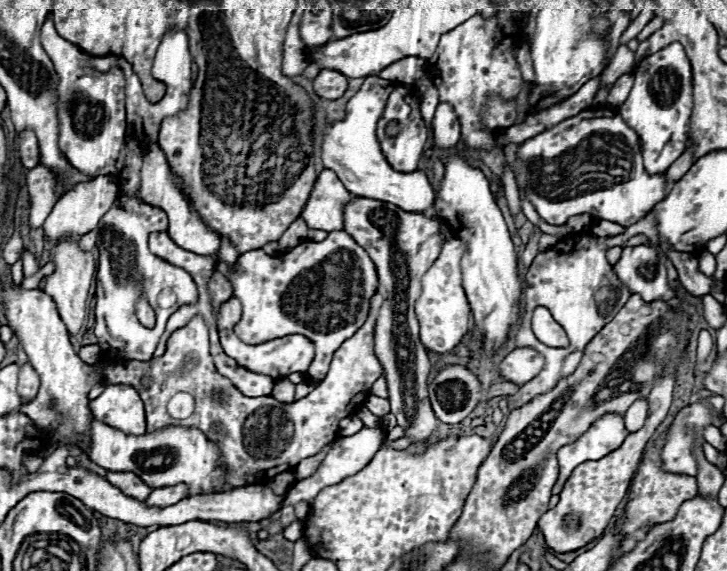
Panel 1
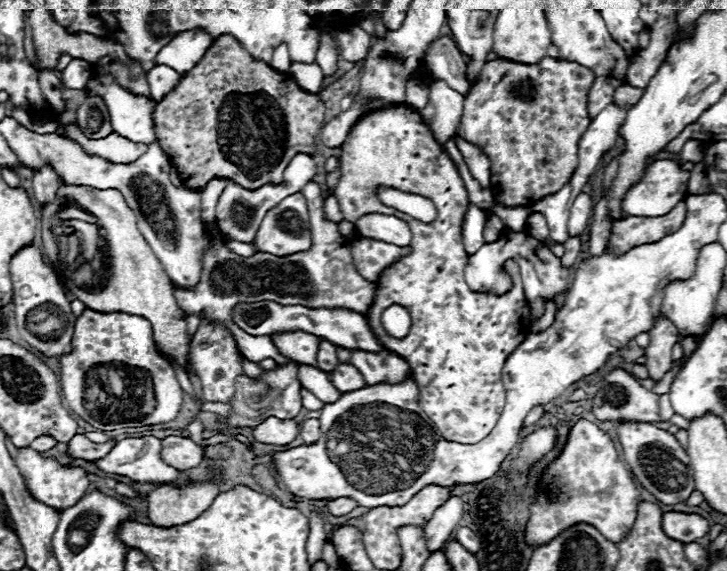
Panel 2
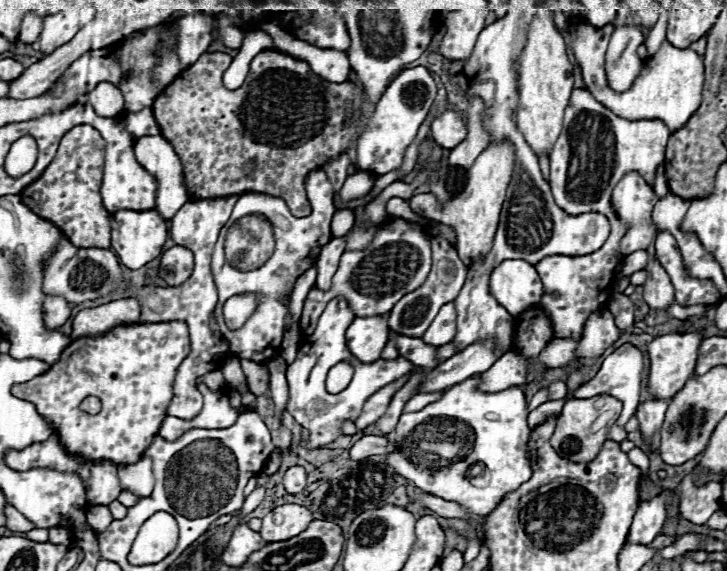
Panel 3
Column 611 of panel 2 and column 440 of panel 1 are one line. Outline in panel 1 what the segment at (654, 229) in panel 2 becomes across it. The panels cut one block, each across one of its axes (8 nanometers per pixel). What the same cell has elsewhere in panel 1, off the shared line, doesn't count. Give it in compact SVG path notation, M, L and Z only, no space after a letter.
M354 198L344 204L344 232L348 232L370 254L378 270L378 282L380 282L378 292L384 296L384 304L380 308L380 316L376 322L376 356L384 368L392 414L398 418L398 424L406 430L406 436L410 436L412 442L424 442L436 430L436 416L428 400L430 360L428 360L426 348L418 340L418 320L414 314L414 306L422 290L420 280L424 272L430 268L430 264L434 264L434 260L438 258L442 242L444 242L440 234L440 226L436 220L426 218L422 214L404 212L396 204L388 204L388 202L380 202L372 198Z

